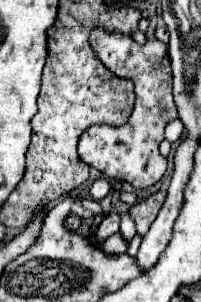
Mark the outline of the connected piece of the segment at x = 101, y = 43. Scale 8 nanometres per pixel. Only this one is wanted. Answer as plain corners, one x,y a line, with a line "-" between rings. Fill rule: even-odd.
95,28
91,32
91,46
107,68
115,68
113,72
117,76
133,80
137,100
127,124
120,127
97,124
85,130
79,138
79,158
111,178
131,182
135,188
149,188
159,182
167,170
167,160
161,156
159,144
167,122
177,118
171,92
167,44
151,38
145,46
141,46
131,36
107,34
103,28

